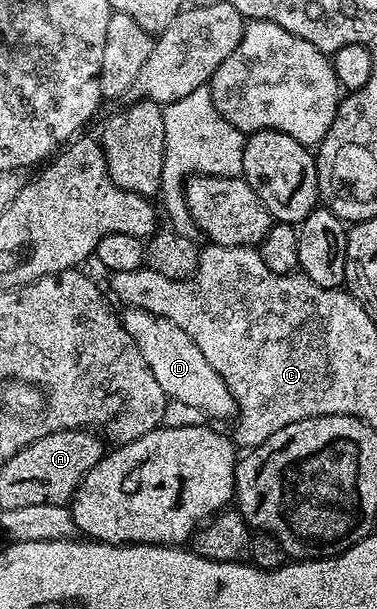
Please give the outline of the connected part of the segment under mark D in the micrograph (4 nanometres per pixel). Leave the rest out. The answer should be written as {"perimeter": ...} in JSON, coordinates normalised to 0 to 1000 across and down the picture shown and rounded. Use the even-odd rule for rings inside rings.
{"perimeter":[[[342,506],[334,514],[326,519],[332,539],[369,568],[374,585],[411,614],[422,634],[432,634],[448,657],[496,660],[496,667],[517,667],[562,688],[568,683],[576,690],[615,691],[631,681],[629,652],[618,649],[594,621],[576,612],[570,601],[560,601],[560,594],[538,588],[538,575],[517,568],[496,542],[475,542],[464,529],[390,509]]]}

